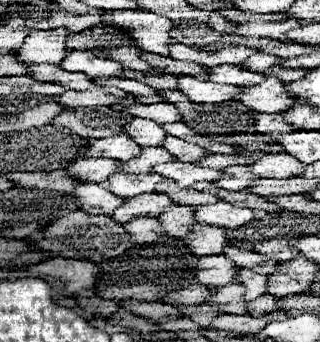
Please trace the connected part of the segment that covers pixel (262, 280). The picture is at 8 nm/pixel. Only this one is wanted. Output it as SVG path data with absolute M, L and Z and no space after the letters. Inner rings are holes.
M244 269L238 277L238 283L246 285L246 301L254 301L256 297L264 295L268 289L268 281L270 281L270 275L258 275L250 269Z

